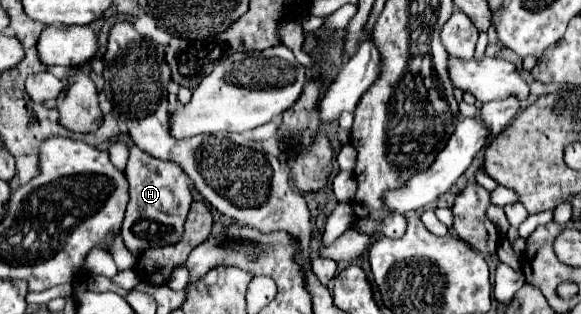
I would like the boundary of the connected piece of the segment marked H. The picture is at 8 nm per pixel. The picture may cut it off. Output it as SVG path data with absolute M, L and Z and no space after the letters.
M132 146L126 166L126 178L130 184L130 202L122 222L122 240L132 256L138 258L150 248L178 242L182 238L184 220L192 202L190 184L180 166L176 166L174 162L158 160Z

